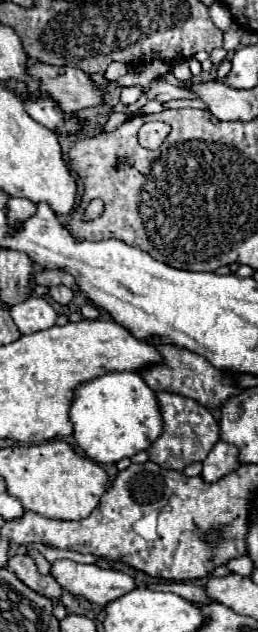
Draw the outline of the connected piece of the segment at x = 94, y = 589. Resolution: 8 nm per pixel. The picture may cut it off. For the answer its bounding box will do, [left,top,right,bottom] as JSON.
[51,559,135,607]

